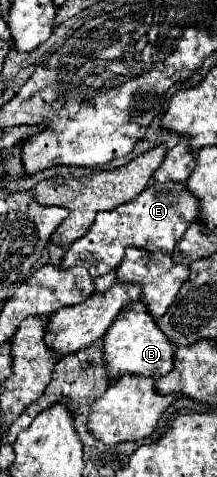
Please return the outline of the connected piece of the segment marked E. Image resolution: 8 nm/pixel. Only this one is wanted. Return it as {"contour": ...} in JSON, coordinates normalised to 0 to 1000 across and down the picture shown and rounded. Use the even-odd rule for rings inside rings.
{"contour":[[[760,382],[760,386],[687,386],[622,419],[539,432],[502,444],[456,444],[429,474],[392,495],[346,503],[281,541],[281,562],[309,566],[327,558],[382,558],[410,566],[410,579],[438,587],[521,562],[576,537],[576,520],[650,520],[668,528],[760,528],[788,532],[806,512],[853,491],[862,474],[908,461],[917,428],[908,415],[862,398],[843,382]]]}

